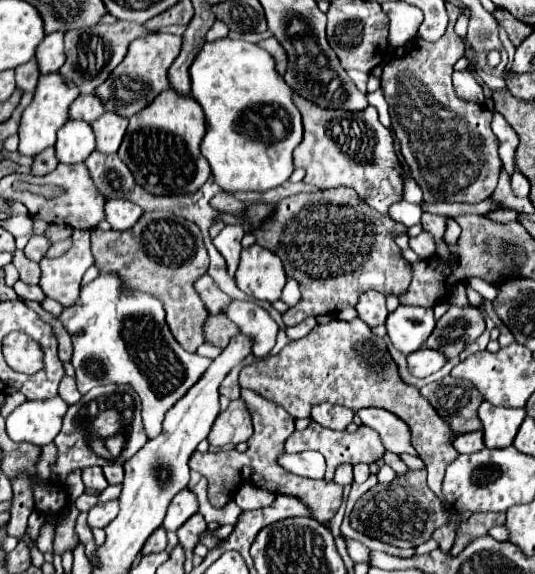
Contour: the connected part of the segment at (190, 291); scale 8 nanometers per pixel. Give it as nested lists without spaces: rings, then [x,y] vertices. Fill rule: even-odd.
[[[143,212],[137,224],[123,232],[91,230],[91,250],[101,274],[113,272],[129,290],[149,292],[163,302],[165,320],[183,350],[195,352],[203,344],[203,322],[207,310],[193,282],[207,272],[209,256],[197,224],[183,216],[165,212]]]

